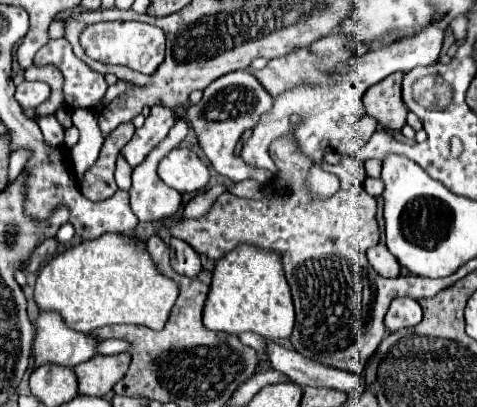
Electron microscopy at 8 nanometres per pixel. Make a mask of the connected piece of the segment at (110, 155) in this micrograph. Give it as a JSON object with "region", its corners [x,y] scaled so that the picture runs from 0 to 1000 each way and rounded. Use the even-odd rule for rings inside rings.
{"region":[[[277,302],[247,307],[218,346],[205,396],[180,420],[172,479],[189,494],[218,494],[243,474],[243,445],[239,445],[239,405],[243,386],[252,376],[252,361],[264,356],[264,346],[277,337],[281,312]]]}

